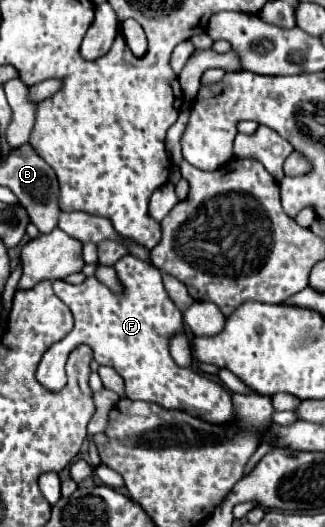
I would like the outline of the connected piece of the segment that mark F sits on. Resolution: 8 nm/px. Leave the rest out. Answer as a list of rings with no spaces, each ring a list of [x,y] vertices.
[[[129,254],[115,264],[115,270],[125,286],[123,294],[113,294],[95,276],[87,278],[83,284],[69,284],[65,280],[53,282],[55,294],[73,312],[75,326],[61,342],[55,342],[43,354],[35,374],[37,382],[41,382],[41,386],[45,386],[47,390],[63,390],[67,382],[65,360],[69,352],[77,344],[87,344],[91,346],[95,362],[99,366],[111,366],[121,374],[121,378],[125,380],[127,398],[155,402],[163,408],[183,410],[215,424],[231,422],[235,416],[231,392],[223,384],[209,380],[195,370],[177,366],[171,358],[169,342],[177,334],[183,334],[185,326],[179,308],[173,304],[163,286],[161,272],[155,266]]]

